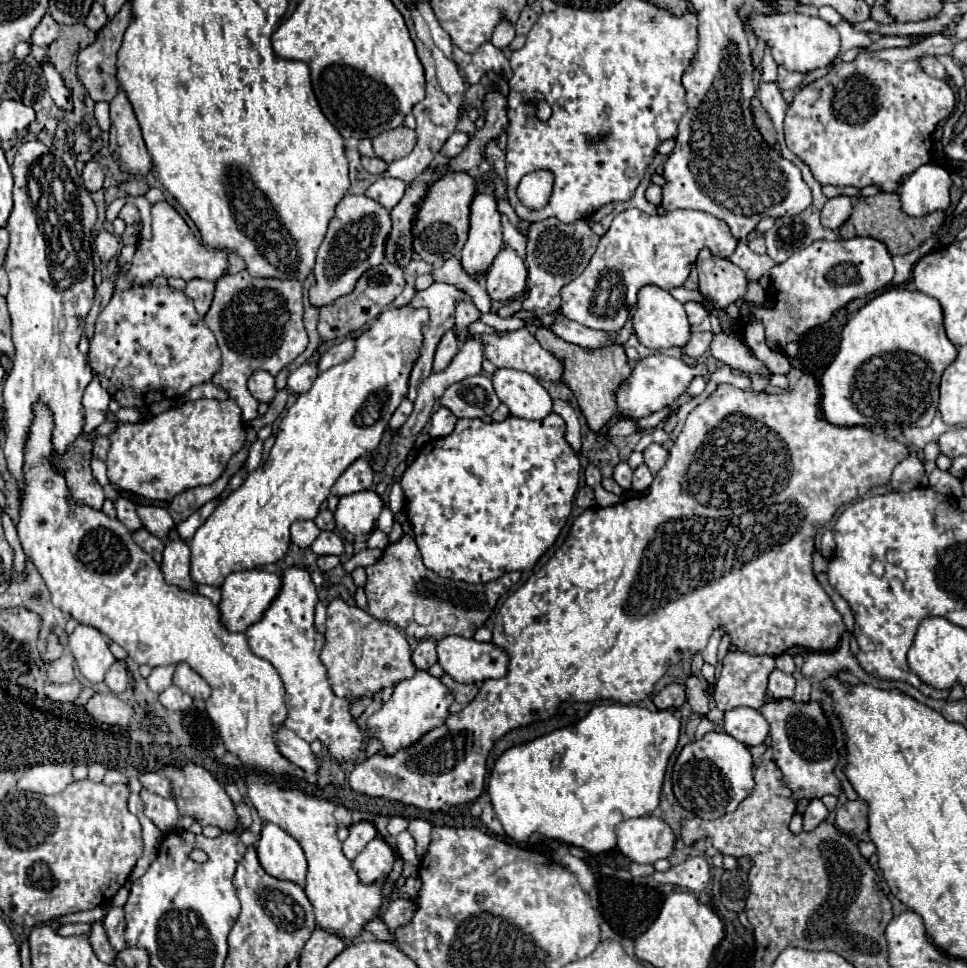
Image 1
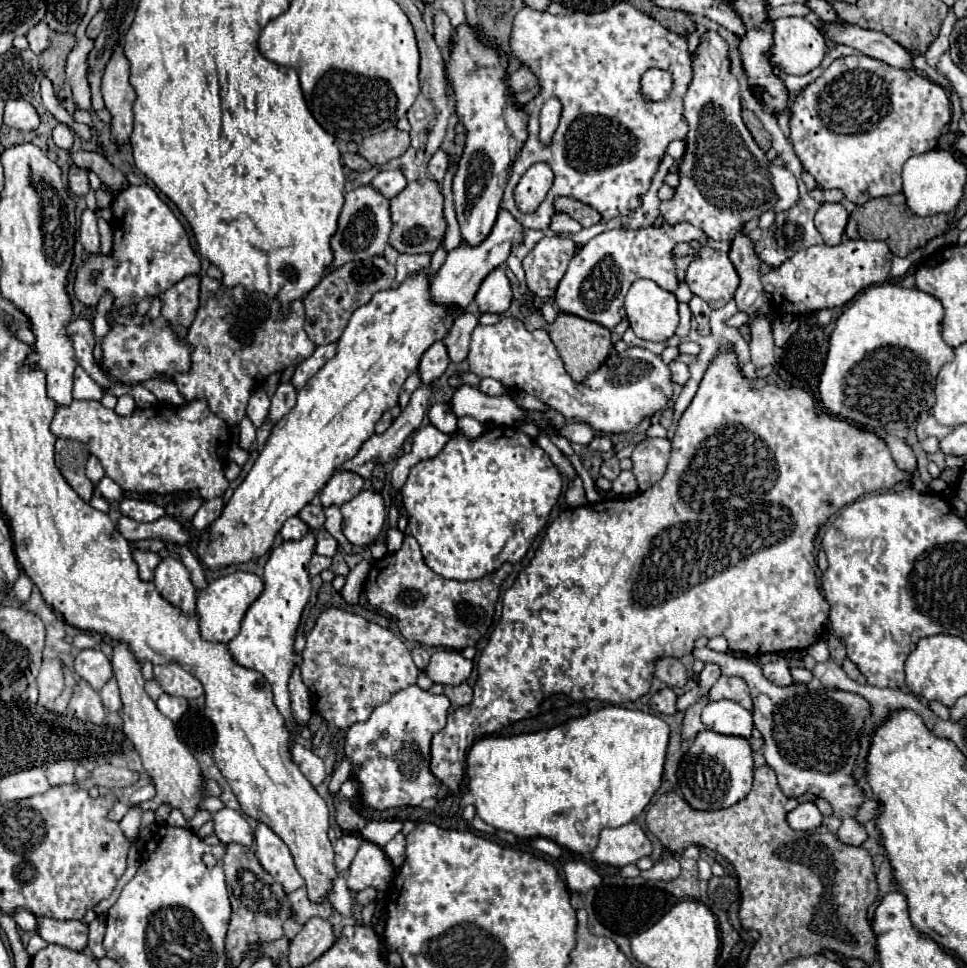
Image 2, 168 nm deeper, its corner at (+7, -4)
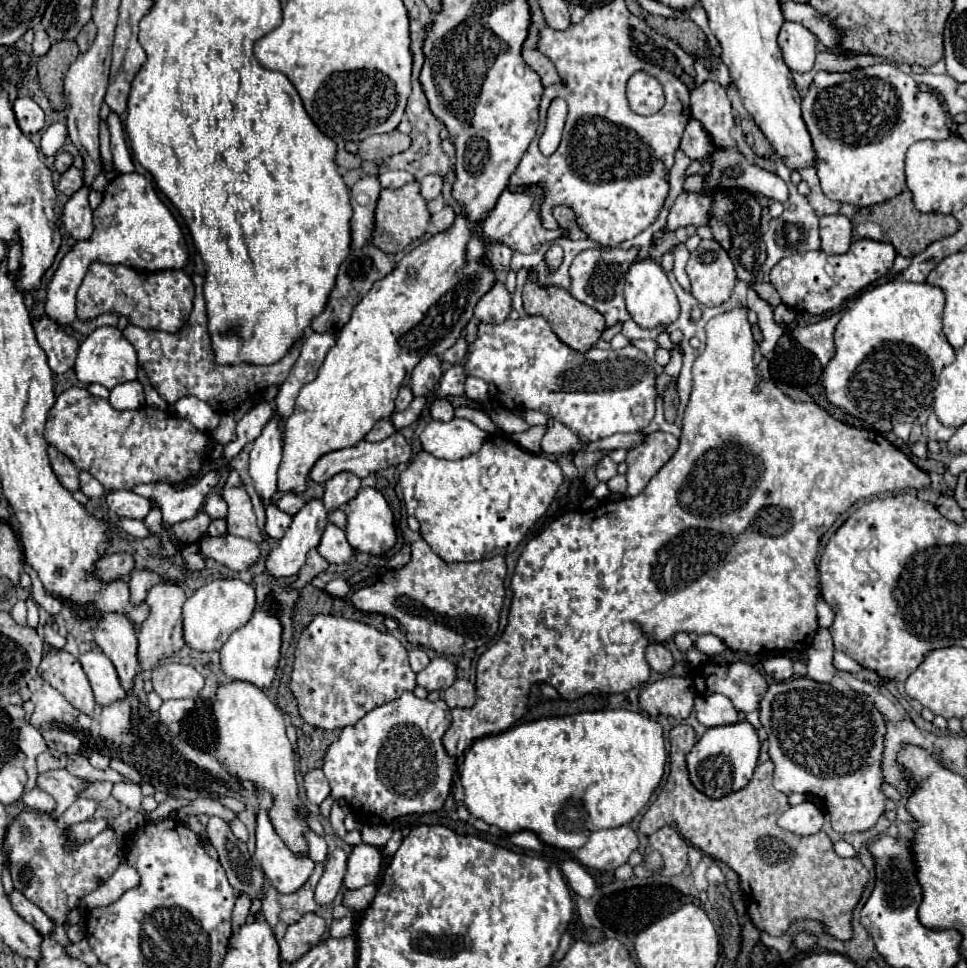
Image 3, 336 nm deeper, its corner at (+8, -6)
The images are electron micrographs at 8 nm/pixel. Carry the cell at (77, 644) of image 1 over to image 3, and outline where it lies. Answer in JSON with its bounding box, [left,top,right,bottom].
[79,650,127,708]

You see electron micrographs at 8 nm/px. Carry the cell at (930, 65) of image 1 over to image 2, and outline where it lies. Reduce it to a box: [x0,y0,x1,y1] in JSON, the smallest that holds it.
[826,24,914,70]

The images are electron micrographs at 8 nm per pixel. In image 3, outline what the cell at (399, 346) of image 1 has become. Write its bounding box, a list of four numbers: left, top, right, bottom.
[279,214,497,494]

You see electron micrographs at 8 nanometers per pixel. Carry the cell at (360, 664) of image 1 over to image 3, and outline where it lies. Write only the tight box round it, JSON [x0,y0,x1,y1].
[289,614,417,730]

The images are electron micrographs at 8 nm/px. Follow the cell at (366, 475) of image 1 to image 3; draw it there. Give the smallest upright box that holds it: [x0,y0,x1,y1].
[323,472,361,512]

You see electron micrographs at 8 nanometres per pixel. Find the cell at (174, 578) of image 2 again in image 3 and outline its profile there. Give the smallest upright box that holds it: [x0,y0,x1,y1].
[137,582,187,670]

